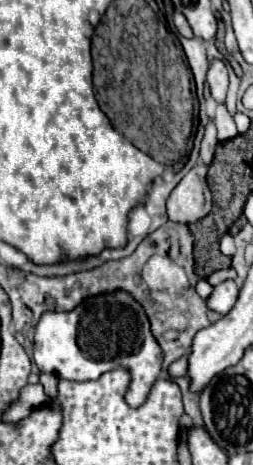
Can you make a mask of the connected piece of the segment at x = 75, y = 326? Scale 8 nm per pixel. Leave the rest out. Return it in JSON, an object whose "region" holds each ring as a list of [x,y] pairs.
{"region":[[[115,291],[97,295],[97,299],[89,297],[69,313],[43,313],[35,329],[33,361],[41,373],[73,381],[93,381],[111,369],[127,369],[131,375],[127,403],[139,407],[161,371],[163,351],[149,331],[141,305],[129,293]]]}

